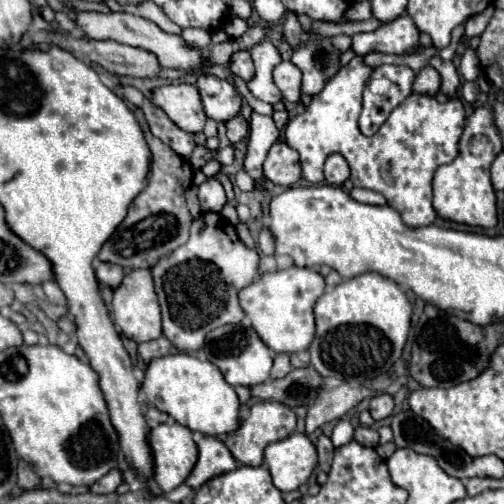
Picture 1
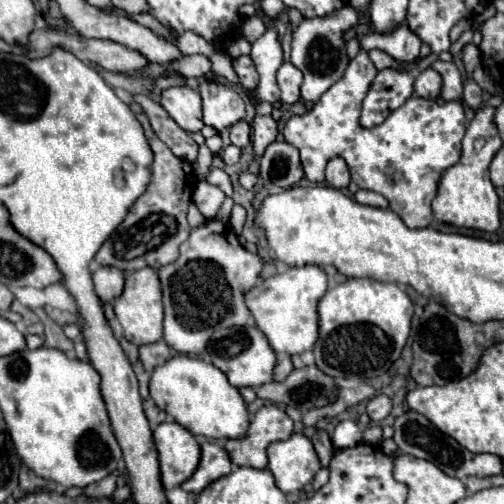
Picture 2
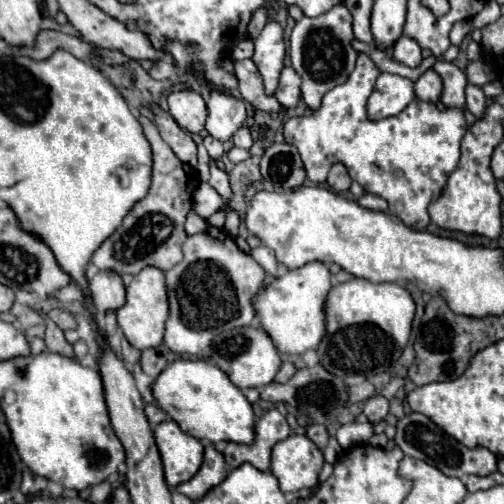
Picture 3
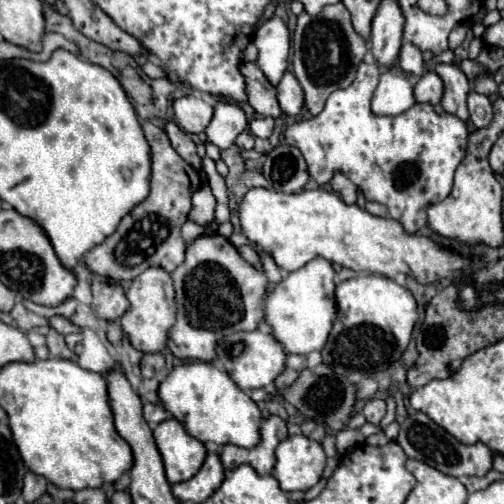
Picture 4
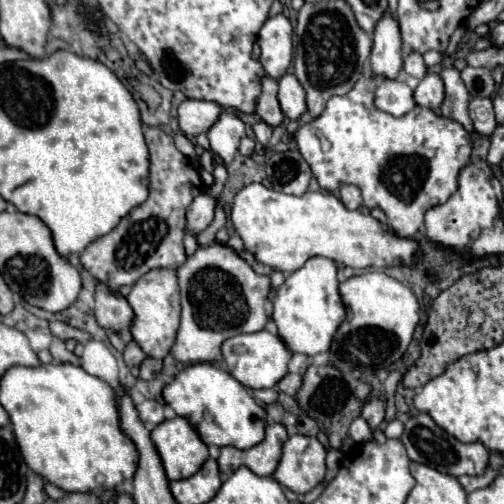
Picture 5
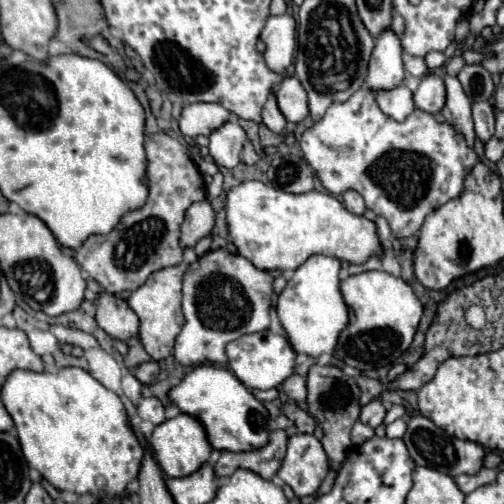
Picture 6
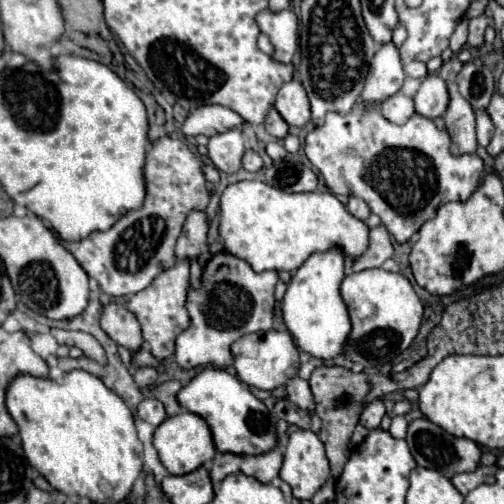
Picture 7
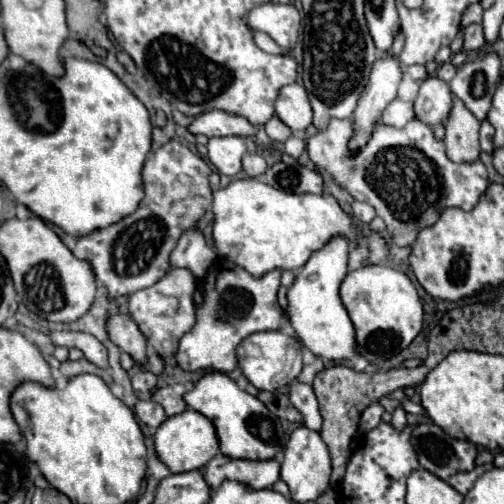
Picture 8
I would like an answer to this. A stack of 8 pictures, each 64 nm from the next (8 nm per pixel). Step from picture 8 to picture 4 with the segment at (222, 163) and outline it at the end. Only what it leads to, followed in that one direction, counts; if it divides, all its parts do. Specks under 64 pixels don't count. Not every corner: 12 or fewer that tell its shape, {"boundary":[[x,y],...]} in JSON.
{"boundary":[[218,100],[206,128],[212,144],[226,150],[248,128],[238,104]]}

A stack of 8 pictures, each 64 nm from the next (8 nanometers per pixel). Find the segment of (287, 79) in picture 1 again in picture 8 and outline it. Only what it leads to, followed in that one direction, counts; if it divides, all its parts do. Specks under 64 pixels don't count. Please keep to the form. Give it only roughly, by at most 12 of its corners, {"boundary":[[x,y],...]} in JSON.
{"boundary":[[302,84],[280,90],[276,116],[292,130],[312,124]]}

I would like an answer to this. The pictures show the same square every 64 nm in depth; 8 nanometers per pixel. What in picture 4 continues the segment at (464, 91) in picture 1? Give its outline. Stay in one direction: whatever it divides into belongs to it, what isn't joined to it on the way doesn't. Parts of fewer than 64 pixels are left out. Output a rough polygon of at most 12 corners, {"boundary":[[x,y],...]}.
{"boundary":[[470,90],[468,110],[476,128],[490,124],[488,96]]}

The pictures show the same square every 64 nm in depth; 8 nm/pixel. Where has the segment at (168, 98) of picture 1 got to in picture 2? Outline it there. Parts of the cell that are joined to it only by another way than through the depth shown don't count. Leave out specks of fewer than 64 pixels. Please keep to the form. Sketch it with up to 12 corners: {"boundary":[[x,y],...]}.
{"boundary":[[188,86],[166,88],[162,108],[186,132],[200,132],[202,100]]}

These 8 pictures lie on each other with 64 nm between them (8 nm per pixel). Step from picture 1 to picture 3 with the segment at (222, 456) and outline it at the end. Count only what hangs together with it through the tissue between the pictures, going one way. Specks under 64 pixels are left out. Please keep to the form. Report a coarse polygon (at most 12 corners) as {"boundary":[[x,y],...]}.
{"boundary":[[206,446],[196,476],[176,490],[200,500],[208,488],[228,476],[226,460],[214,446]]}

